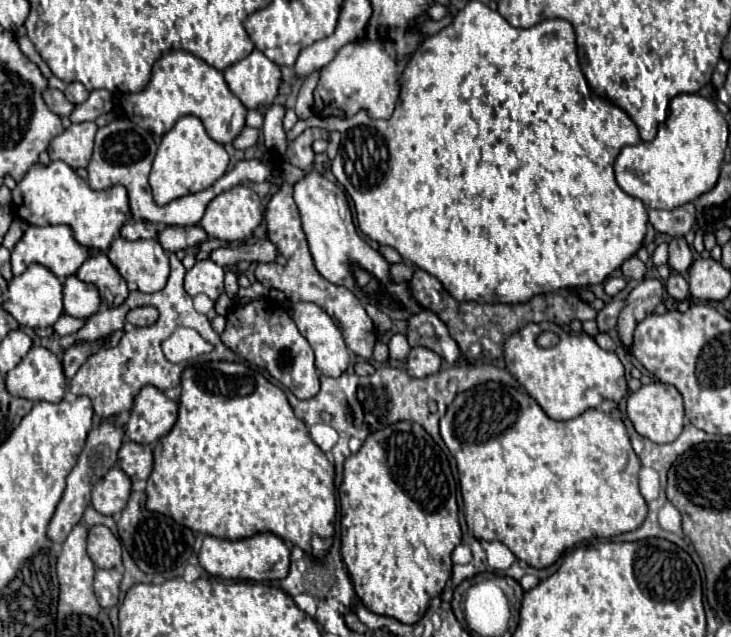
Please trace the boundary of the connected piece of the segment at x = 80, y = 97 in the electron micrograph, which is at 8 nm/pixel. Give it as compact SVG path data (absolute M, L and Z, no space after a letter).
M74 81L74 83L68 83L68 85L66 85L64 95L68 97L70 103L78 105L78 103L84 103L84 101L88 99L88 89L86 89L84 85L80 85L78 81Z

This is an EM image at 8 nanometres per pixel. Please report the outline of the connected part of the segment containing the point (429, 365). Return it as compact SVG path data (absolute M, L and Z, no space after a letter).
M412 347L406 359L406 371L410 377L428 377L440 371L442 359L426 347Z

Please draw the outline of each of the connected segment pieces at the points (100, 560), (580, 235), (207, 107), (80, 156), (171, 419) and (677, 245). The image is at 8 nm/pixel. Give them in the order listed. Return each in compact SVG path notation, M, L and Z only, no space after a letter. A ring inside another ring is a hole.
M106 525L90 527L88 555L100 569L122 567L122 545Z
M468 1L468 5L456 13L448 27L422 41L422 45L406 63L398 83L400 105L396 105L396 111L388 121L374 121L366 111L358 111L348 119L326 119L326 123L332 123L332 129L342 133L338 155L332 161L332 173L338 183L346 187L354 205L358 207L360 231L380 245L394 247L402 259L412 261L416 267L438 277L454 299L480 303L482 297L486 303L524 303L534 295L550 293L562 287L604 283L612 271L616 271L642 247L648 223L646 207L640 199L630 197L618 187L612 169L614 159L624 145L640 143L638 127L620 107L588 89L576 55L576 35L568 21L546 19L530 29L516 29L488 5L480 1ZM362 147L364 161L356 161L356 151L362 151Z
M168 51L164 53L152 69L152 79L140 93L126 93L118 99L120 111L140 125L142 129L152 131L154 135L164 135L172 125L184 117L198 117L208 135L222 145L232 143L246 125L246 107L242 101L228 89L222 71L210 67L206 61L194 57L188 51Z
M78 123L70 125L64 133L52 139L50 143L50 159L64 161L72 169L88 167L88 161L92 157L94 147L94 135L96 135L96 123Z
M146 385L134 399L126 437L136 443L154 443L164 437L178 417L178 401L166 397L154 385Z
M676 237L672 243L670 243L670 259L668 259L668 265L678 271L678 273L686 273L688 267L692 265L692 251L686 243L684 237Z

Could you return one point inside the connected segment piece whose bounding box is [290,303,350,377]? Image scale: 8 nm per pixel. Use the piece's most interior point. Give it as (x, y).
(332, 356)

